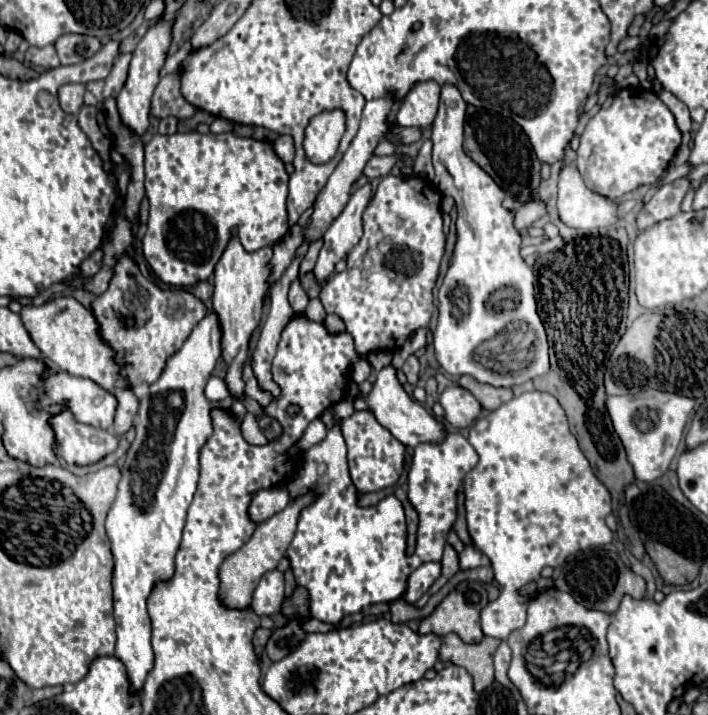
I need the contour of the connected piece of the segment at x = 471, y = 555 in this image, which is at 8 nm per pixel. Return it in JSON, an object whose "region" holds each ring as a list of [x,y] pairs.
{"region":[[[466,546],[462,556],[460,556],[460,568],[476,568],[476,566],[484,566],[488,564],[488,558],[478,552],[474,546]]]}

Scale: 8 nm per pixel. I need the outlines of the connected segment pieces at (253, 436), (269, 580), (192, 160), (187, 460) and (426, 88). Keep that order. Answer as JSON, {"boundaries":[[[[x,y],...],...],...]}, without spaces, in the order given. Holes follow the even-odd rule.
{"boundaries":[[[[246,414],[246,418],[242,420],[240,430],[242,430],[242,434],[246,436],[248,442],[258,442],[258,444],[266,444],[266,442],[268,442],[268,440],[264,438],[264,434],[260,432],[258,422],[256,422],[256,418],[254,418],[252,414]]],[[[270,570],[262,576],[260,584],[254,590],[252,610],[258,616],[272,616],[280,610],[284,598],[284,576],[278,570]]],[[[156,134],[144,146],[145,192],[149,200],[148,230],[142,238],[143,255],[154,274],[172,286],[190,286],[194,280],[208,280],[216,262],[226,250],[234,228],[246,252],[276,244],[290,230],[288,224],[288,174],[270,142],[224,134]]],[[[210,312],[192,330],[184,346],[168,358],[160,378],[148,386],[148,394],[140,398],[140,410],[134,422],[136,438],[126,454],[126,462],[122,466],[122,480],[118,484],[118,496],[106,518],[106,534],[110,538],[114,556],[112,590],[118,634],[116,658],[124,662],[134,692],[142,690],[146,674],[152,670],[154,664],[146,600],[160,582],[168,582],[174,576],[174,558],[186,524],[186,510],[192,502],[198,484],[200,450],[214,432],[210,412],[220,406],[230,409],[234,403],[231,396],[221,404],[210,402],[204,396],[204,386],[212,376],[218,358],[220,328],[216,324],[216,314]],[[172,390],[182,394],[184,406],[176,418],[174,434],[164,438],[164,422],[150,422],[150,412],[156,404],[162,408],[162,396]]],[[[422,82],[408,92],[408,96],[402,102],[402,108],[396,116],[396,122],[400,126],[414,126],[426,132],[436,116],[440,100],[440,86],[436,82]]]]}

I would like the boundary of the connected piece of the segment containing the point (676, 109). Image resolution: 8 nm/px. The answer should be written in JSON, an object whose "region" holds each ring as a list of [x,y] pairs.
{"region":[[[666,90],[660,92],[660,98],[662,98],[662,102],[670,108],[670,112],[674,114],[680,132],[690,132],[690,112],[688,112],[686,104],[680,102],[674,94],[668,94]]]}

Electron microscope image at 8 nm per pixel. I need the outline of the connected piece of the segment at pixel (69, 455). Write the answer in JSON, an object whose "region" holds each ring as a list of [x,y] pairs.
{"region":[[[62,410],[58,416],[54,416],[52,426],[58,436],[60,454],[68,464],[90,466],[118,448],[116,434],[78,424],[72,420],[72,414],[68,410]]]}

